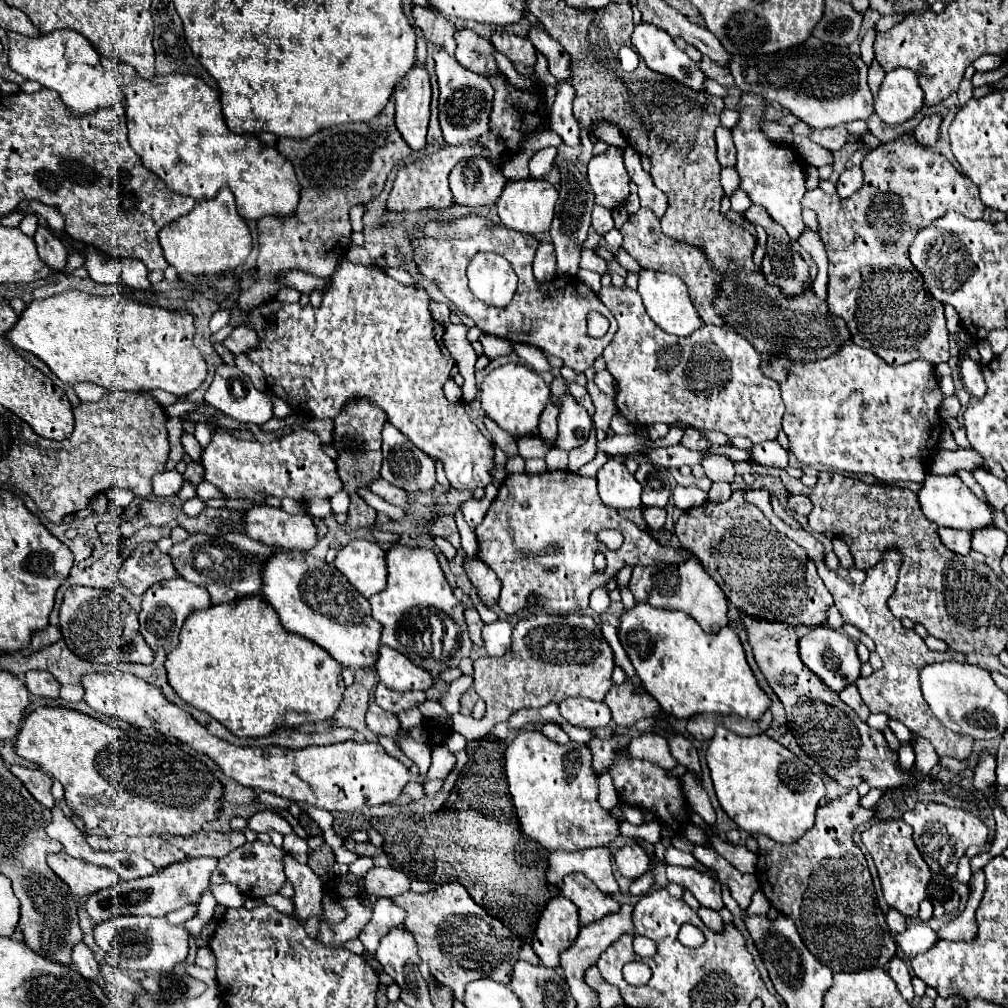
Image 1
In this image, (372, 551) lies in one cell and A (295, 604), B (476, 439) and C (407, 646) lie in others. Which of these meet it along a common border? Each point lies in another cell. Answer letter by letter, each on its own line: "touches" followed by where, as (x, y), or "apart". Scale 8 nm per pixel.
A: touches (349, 582)
B: apart
C: touches (386, 576)

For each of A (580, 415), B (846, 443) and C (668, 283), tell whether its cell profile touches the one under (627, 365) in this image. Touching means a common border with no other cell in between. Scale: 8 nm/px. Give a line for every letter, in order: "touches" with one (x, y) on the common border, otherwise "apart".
A: apart
B: touches (782, 403)
C: touches (657, 324)

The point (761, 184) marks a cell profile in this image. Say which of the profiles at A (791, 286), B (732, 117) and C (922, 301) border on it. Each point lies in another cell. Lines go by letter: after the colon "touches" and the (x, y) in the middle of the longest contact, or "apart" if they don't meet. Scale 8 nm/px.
A: touches (775, 221)
B: touches (738, 120)
C: touches (801, 199)

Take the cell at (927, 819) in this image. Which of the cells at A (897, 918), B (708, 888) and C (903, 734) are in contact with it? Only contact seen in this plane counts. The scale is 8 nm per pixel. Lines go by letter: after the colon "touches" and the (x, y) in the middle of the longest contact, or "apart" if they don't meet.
A: apart
B: apart
C: apart

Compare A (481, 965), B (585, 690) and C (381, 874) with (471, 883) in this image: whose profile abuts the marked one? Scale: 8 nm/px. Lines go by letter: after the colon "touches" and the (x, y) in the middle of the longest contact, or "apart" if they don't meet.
A: touches (485, 909)
B: touches (477, 738)
C: touches (402, 871)

